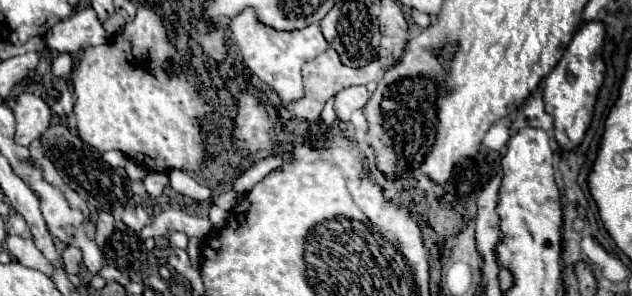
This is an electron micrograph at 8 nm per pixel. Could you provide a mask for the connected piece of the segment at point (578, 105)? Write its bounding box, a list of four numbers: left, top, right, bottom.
[543,20,605,152]

